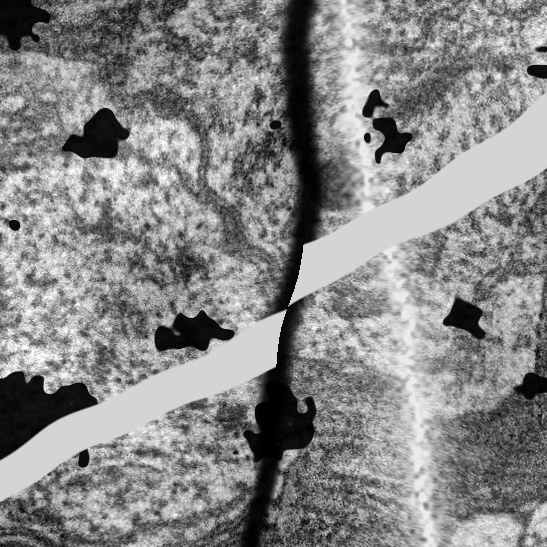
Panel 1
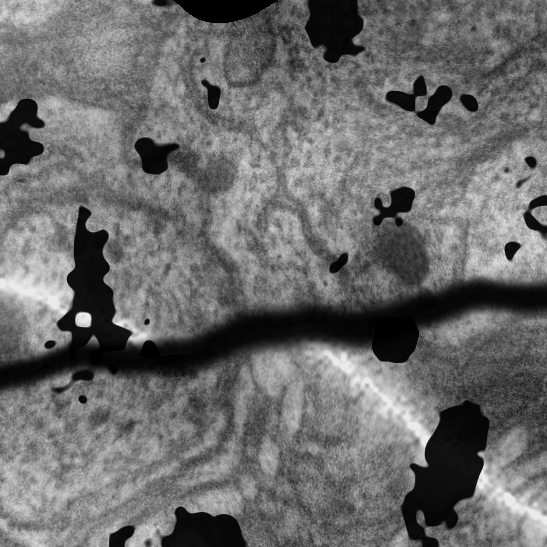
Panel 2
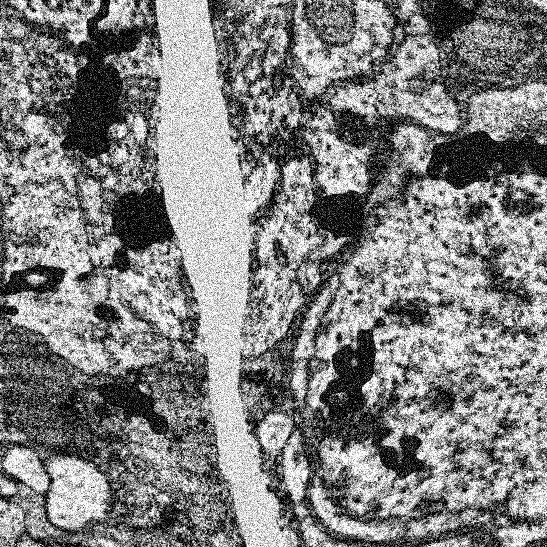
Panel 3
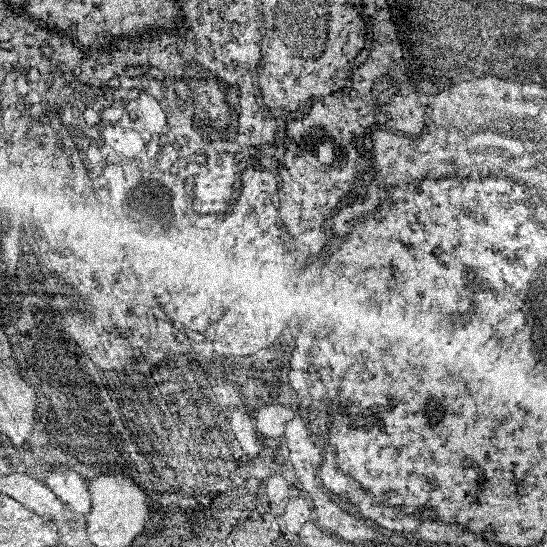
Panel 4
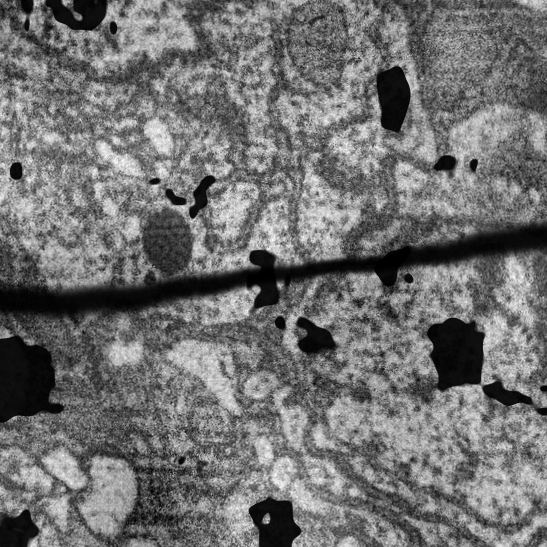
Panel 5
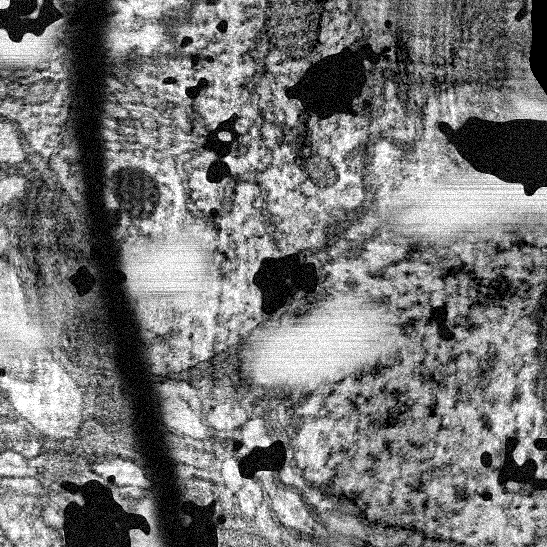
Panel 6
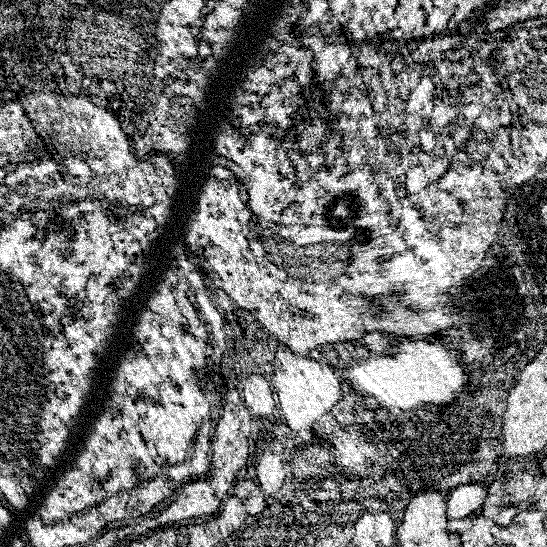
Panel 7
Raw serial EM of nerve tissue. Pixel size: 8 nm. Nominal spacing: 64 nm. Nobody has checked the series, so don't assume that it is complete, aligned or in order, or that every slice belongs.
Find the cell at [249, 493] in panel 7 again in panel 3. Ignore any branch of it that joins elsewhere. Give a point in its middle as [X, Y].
[289, 538]

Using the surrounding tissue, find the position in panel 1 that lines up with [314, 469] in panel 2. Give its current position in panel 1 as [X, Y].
[317, 470]

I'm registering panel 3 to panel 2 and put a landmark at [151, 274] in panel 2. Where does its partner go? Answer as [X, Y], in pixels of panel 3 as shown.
[429, 231]

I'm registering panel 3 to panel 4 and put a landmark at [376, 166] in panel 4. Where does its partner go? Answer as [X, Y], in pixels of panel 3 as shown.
[407, 157]

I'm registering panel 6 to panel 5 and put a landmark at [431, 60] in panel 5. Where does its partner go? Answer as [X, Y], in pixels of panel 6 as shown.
[404, 35]

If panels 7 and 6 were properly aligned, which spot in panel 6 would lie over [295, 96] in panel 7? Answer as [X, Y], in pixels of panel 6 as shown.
[192, 113]

